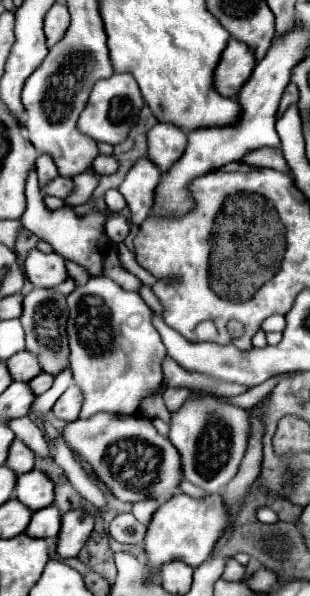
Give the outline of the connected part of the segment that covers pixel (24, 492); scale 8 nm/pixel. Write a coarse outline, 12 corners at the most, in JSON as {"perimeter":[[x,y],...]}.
{"perimeter":[[44,471],[20,475],[16,499],[32,511],[54,501],[54,481]]}

